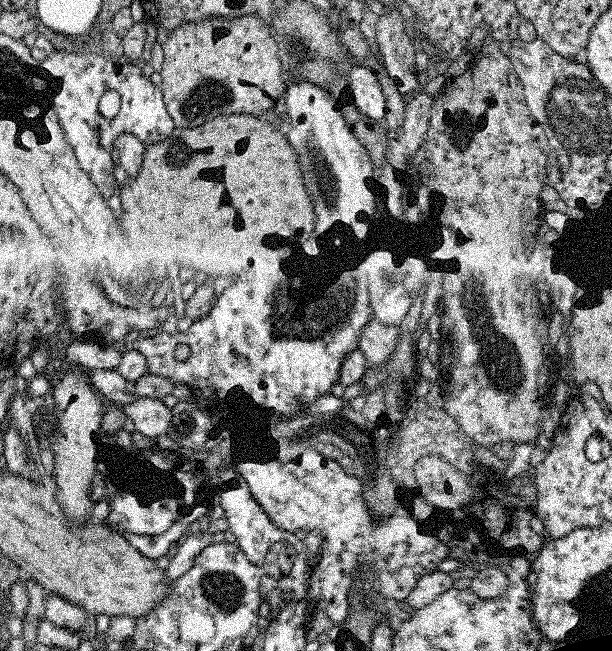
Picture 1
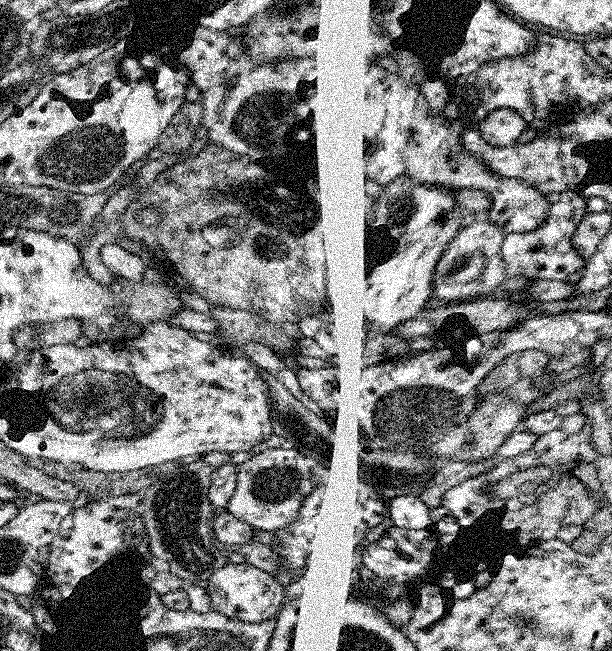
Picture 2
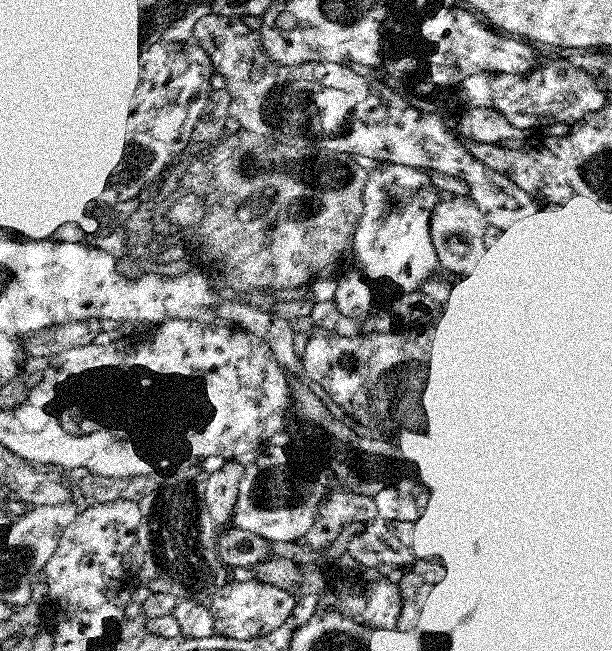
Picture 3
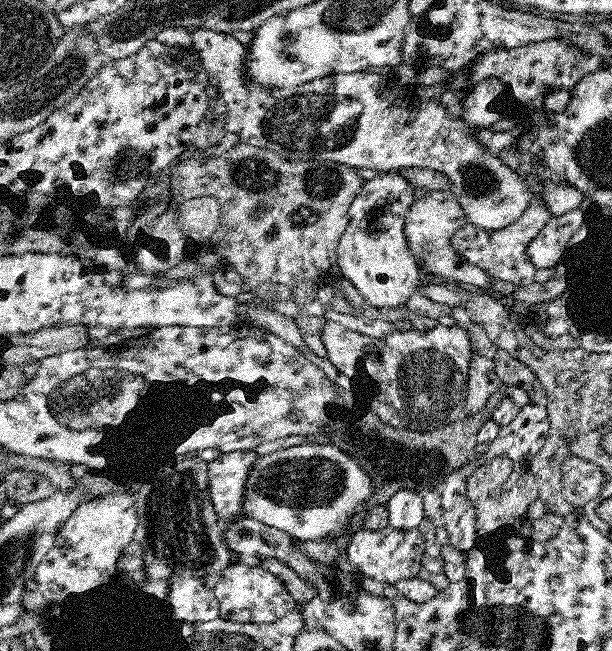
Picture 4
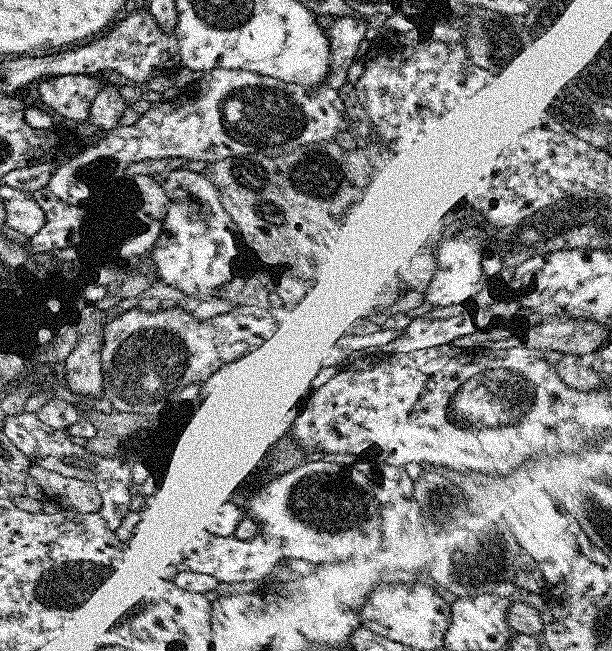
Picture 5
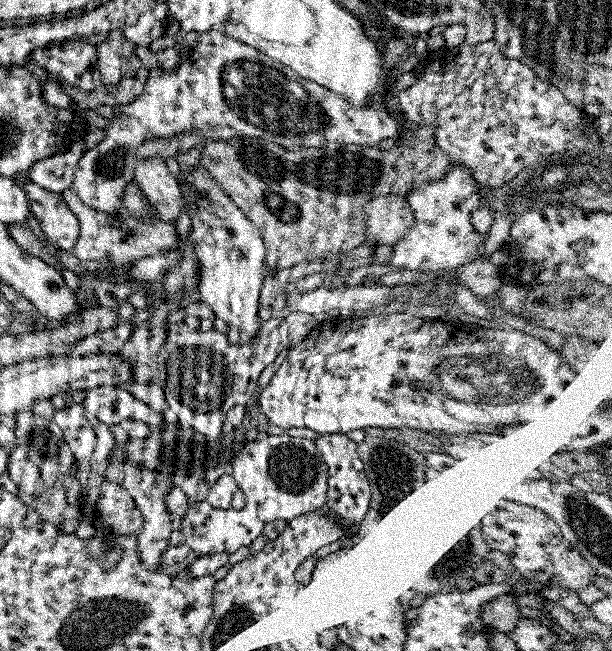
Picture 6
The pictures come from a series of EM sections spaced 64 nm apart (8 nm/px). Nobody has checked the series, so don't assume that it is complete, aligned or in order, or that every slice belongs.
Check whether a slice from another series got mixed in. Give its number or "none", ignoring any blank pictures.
1

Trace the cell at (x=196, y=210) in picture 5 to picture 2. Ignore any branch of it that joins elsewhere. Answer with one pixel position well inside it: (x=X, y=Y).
(x=413, y=230)

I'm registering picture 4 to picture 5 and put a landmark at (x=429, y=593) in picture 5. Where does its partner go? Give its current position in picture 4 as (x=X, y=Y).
(x=233, y=569)

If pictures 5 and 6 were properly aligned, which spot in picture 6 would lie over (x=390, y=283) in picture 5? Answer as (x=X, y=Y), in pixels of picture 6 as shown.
(x=367, y=232)

